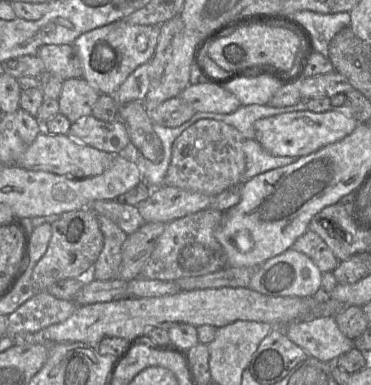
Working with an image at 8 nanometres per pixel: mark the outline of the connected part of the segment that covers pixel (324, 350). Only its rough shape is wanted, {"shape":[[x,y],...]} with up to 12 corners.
{"shape":[[334,316],[284,332],[309,356],[333,363],[353,348]]}

